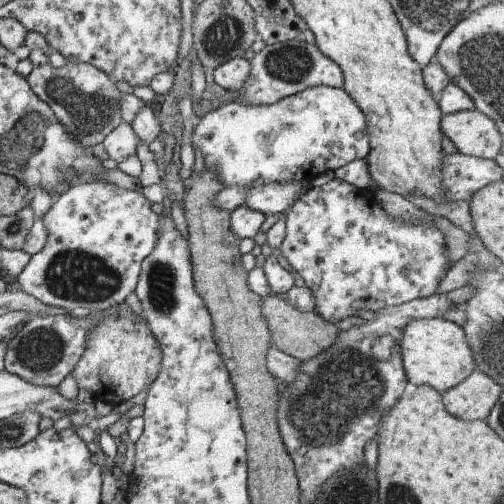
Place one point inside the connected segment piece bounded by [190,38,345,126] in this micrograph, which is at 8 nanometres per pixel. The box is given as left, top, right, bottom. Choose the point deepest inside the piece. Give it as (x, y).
(280, 70)

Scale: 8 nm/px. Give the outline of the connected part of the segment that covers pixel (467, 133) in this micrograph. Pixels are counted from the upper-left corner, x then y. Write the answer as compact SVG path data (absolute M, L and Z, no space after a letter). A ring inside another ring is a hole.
M475 108L443 115L441 129L464 155L494 159L502 153L502 136L496 124Z

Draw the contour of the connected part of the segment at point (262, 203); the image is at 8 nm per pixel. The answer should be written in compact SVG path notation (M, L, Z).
M257 183L252 186L242 205L266 217L282 213L298 200L301 188L302 183Z

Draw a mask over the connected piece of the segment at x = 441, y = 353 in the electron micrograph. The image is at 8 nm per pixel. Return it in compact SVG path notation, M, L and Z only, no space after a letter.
M443 318L412 320L403 329L399 348L408 383L428 385L441 394L466 380L475 370L474 354L461 326Z

